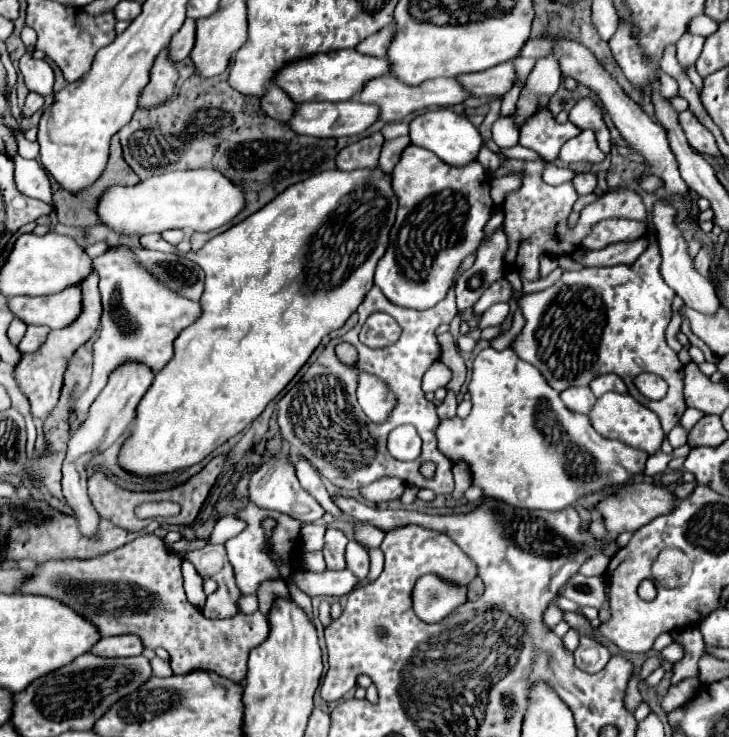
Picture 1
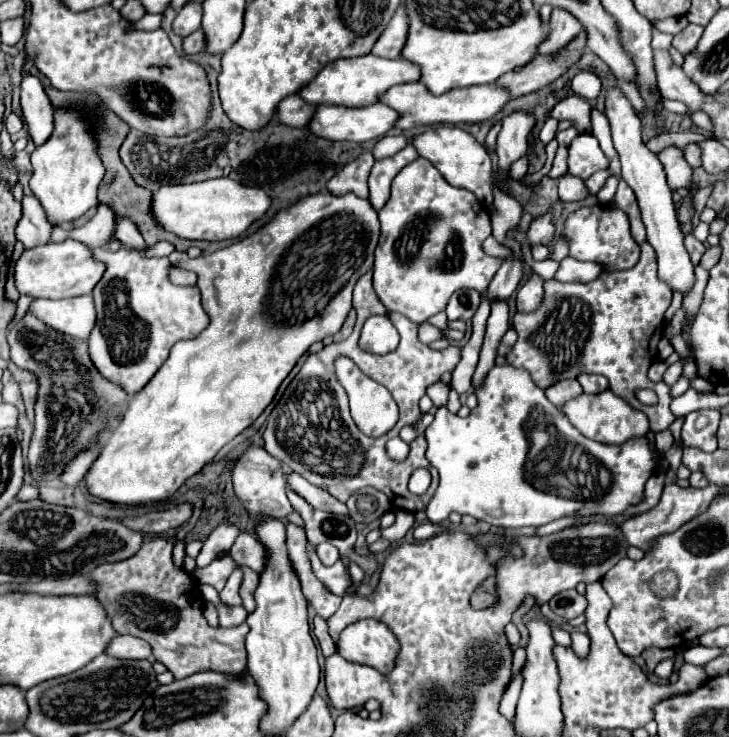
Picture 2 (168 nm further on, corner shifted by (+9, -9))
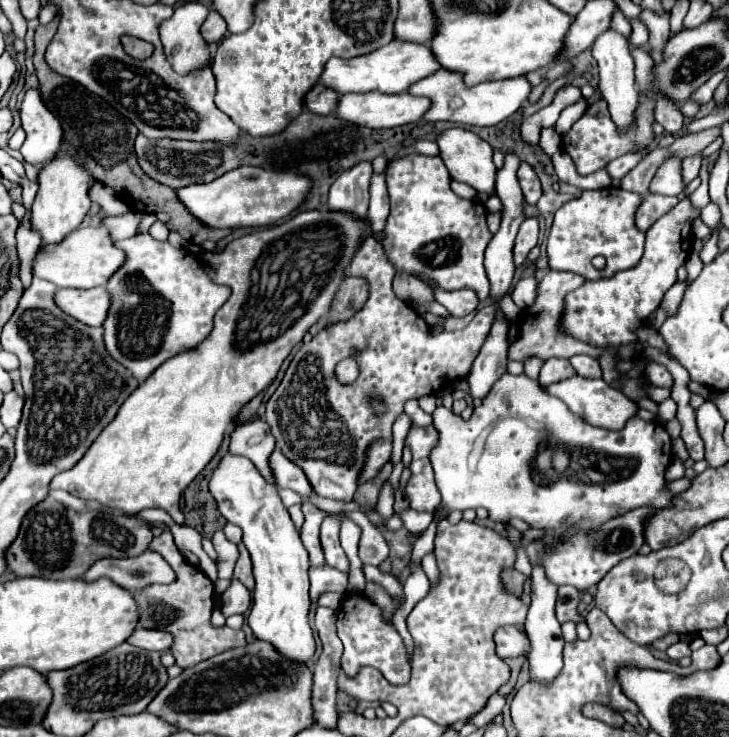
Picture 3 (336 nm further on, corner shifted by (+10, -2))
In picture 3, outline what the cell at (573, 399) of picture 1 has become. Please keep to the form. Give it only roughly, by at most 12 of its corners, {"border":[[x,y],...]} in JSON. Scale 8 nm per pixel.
{"border":[[548,359],[538,383],[548,387],[574,375],[568,359]]}

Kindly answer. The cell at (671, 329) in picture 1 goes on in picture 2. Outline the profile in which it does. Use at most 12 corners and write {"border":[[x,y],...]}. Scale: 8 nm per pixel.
{"border":[[663,360],[653,362],[649,379],[661,381],[668,366]]}

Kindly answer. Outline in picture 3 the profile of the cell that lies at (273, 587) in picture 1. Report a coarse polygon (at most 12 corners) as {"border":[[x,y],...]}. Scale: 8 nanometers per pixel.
{"border":[[240,543],[240,557],[234,577],[248,589],[254,589],[252,561]]}

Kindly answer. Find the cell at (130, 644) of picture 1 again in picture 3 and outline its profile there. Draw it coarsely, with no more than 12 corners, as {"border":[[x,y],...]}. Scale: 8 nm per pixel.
{"border":[[136,627],[126,643],[146,651],[168,651],[166,631]]}

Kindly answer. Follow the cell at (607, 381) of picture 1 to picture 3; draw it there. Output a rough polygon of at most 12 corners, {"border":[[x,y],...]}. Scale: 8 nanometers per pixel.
{"border":[[576,355],[570,359],[580,377],[602,377],[594,357]]}

